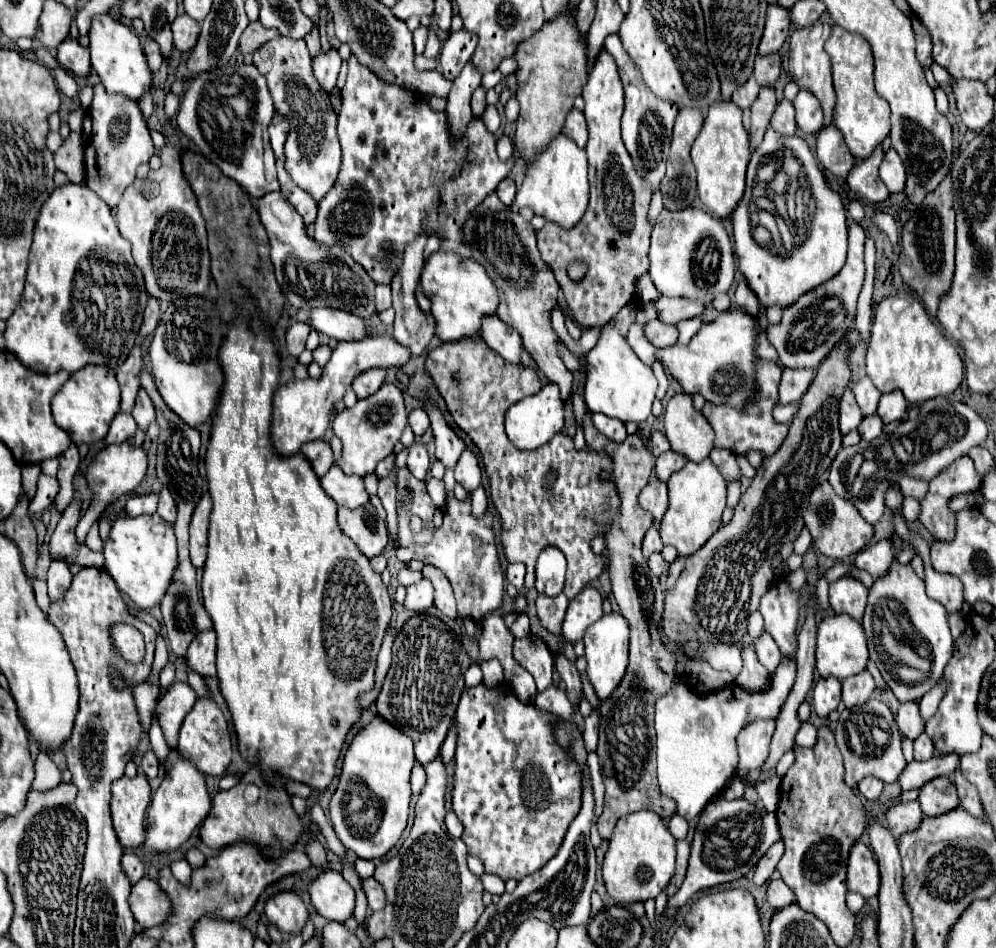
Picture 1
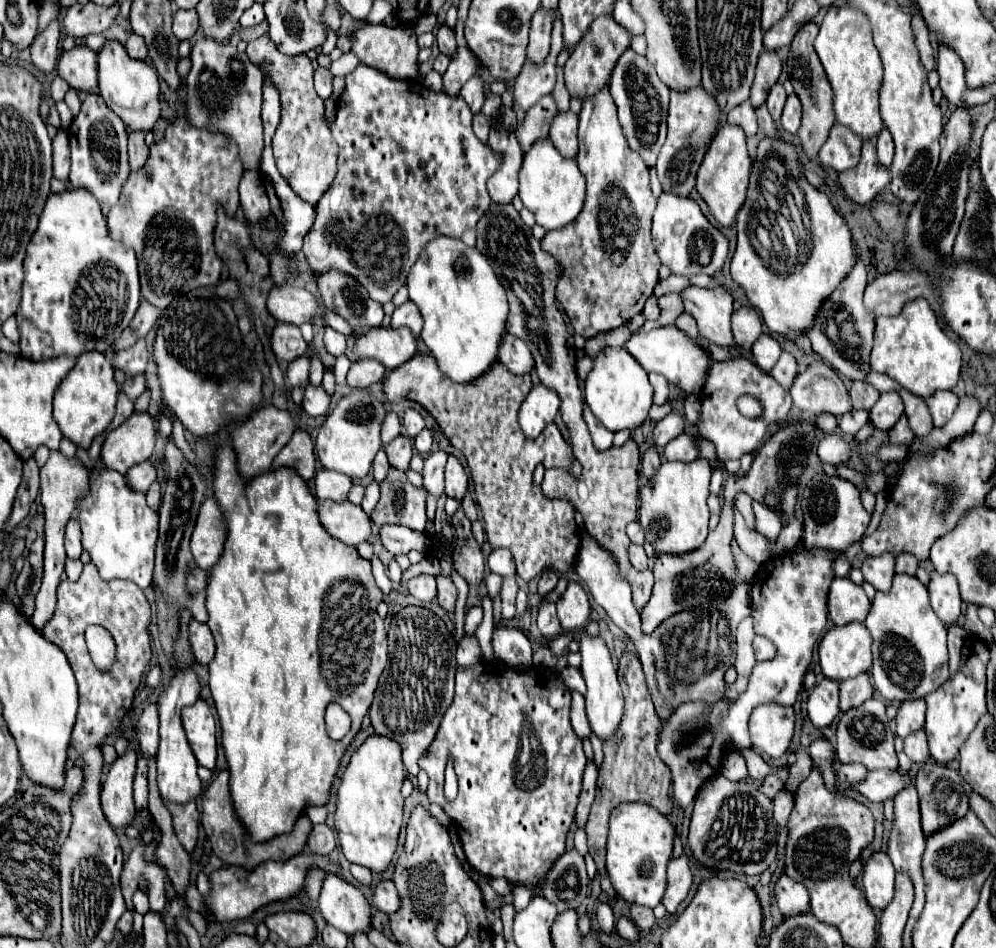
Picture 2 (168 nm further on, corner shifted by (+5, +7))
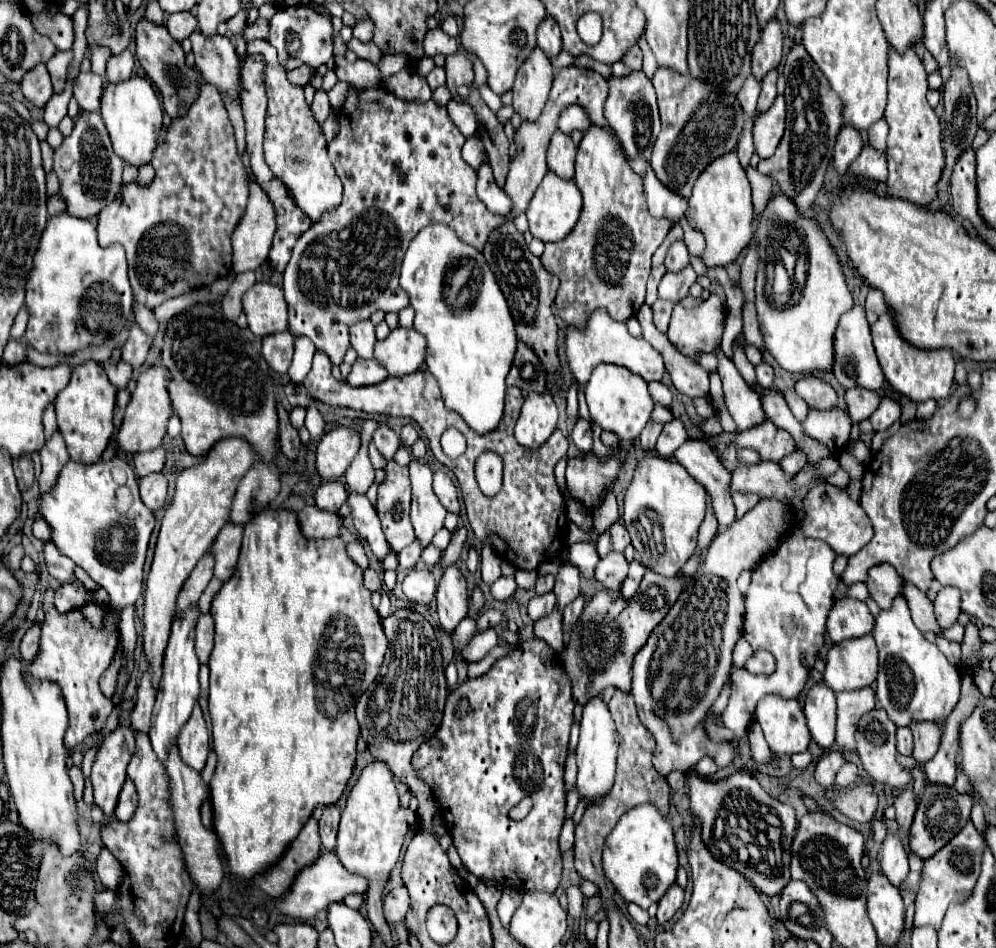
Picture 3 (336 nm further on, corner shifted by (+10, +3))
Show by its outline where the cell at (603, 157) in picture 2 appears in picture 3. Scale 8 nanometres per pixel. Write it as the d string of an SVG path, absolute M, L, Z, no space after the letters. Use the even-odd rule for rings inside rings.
M592 125L592 127L590 127L590 133L586 133L586 135L582 137L582 143L580 143L578 155L576 155L576 175L574 175L574 183L576 183L576 187L580 189L582 197L584 197L582 215L580 215L576 227L572 229L572 233L570 233L564 241L546 243L546 251L544 251L544 255L542 255L542 265L544 265L544 269L546 269L548 273L560 277L560 289L558 289L558 295L556 295L556 301L554 301L554 303L556 303L556 309L558 309L558 315L562 317L562 321L564 321L566 325L570 325L570 323L582 325L582 321L586 321L586 313L590 313L590 309L594 309L594 307L604 307L616 321L628 321L628 319L632 319L632 317L640 311L640 307L644 305L644 297L646 297L646 279L648 279L648 273L650 273L650 267L652 267L652 255L654 255L654 251L660 247L660 243L664 241L664 237L668 235L672 223L670 223L668 219L654 219L654 217L650 217L648 205L646 205L646 197L644 197L644 193L642 193L642 179L640 179L640 175L636 175L636 173L628 167L626 157L618 151L616 141L612 139L612 135L610 135L606 129L598 129L598 125Z

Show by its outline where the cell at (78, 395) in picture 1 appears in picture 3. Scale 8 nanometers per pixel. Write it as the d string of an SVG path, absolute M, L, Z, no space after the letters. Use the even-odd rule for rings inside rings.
M86 361L72 371L70 383L56 397L58 429L66 441L70 459L78 463L94 463L102 457L114 431L116 391L118 389L106 381L106 373L102 373L102 365L96 361Z

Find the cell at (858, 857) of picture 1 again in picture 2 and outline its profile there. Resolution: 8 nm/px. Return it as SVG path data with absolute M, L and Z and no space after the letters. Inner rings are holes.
M875 851L863 863L863 893L869 905L877 911L883 909L893 897L893 883L895 883L895 869L891 859L883 851Z

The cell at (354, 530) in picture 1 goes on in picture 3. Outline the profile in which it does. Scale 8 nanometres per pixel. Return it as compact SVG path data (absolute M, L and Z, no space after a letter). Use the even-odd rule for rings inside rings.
M306 505L302 511L298 511L298 525L304 537L326 539L338 537L342 519L338 517L338 513L326 513L320 511L316 505Z

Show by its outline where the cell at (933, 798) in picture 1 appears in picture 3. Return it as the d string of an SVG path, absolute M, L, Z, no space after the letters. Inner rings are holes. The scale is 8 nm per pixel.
M926 783L924 795L920 799L914 823L910 827L910 851L918 855L922 861L930 859L934 853L938 853L970 819L972 799L966 795L956 793L956 789L946 789L944 785L930 785Z

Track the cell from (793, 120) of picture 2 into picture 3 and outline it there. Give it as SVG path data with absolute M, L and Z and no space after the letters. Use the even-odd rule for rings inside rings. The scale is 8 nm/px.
M778 95L768 111L760 113L752 121L752 135L754 135L754 153L760 159L768 159L778 141L782 139L786 127L786 101L783 95Z

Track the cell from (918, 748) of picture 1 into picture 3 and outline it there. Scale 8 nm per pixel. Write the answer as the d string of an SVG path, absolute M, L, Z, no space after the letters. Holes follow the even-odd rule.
M906 727L898 729L898 753L912 755L912 733Z

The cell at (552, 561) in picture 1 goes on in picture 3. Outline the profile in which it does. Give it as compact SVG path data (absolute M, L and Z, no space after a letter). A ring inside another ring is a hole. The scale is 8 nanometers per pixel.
M538 575L536 579L536 595L550 593L554 589L554 575Z

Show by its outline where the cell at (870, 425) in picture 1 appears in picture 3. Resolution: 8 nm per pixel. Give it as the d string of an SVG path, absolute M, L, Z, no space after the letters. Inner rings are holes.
M838 407L830 411L810 409L806 419L802 421L804 435L826 445L832 455L838 455L840 451L844 451L850 437L850 429L852 429L850 415Z

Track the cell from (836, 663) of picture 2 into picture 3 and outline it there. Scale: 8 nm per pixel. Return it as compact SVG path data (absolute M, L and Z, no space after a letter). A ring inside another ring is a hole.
M872 635L850 639L828 651L824 683L840 691L858 691L870 687L878 675L878 647Z

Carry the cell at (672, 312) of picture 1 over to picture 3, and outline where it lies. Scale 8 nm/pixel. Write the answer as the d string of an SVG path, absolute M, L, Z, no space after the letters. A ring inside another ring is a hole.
M716 349L718 353L718 375L724 385L724 397L726 407L732 419L738 425L738 431L748 431L756 425L762 425L766 421L764 409L760 403L758 391L750 389L734 363L722 353L722 349Z

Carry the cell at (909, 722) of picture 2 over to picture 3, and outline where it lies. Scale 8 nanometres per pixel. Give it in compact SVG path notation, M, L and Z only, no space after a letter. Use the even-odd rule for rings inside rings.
M924 721L924 723L918 723L918 725L910 725L910 729L912 729L912 735L914 735L914 753L912 753L912 757L918 763L930 761L936 755L938 745L940 745L938 725L934 725L930 721Z

